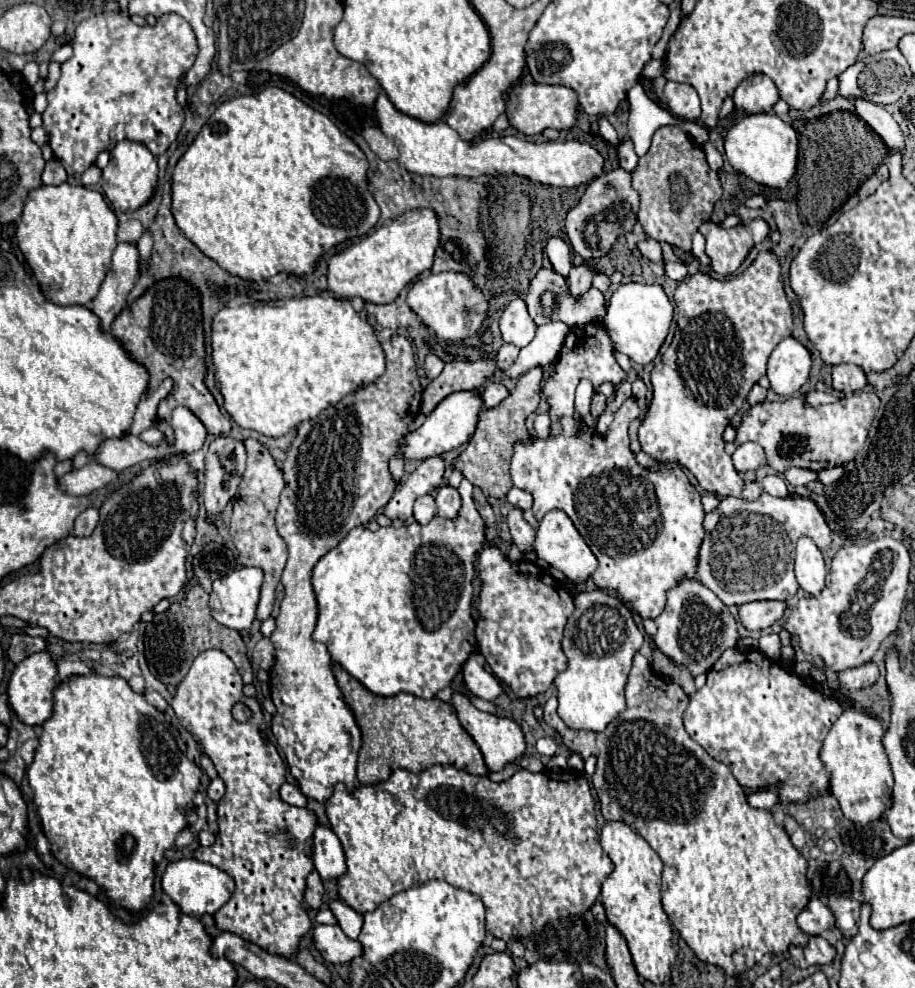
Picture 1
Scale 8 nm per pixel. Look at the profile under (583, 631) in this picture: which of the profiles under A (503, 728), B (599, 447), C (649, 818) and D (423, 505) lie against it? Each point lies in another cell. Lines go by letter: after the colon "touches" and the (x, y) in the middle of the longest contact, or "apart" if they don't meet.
A: apart
B: touches (618, 596)
C: touches (611, 721)
D: apart

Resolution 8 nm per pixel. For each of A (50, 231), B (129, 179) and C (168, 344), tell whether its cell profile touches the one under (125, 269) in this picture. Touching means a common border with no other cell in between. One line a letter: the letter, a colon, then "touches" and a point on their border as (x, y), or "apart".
A: touches (105, 275)
B: apart
C: touches (116, 316)

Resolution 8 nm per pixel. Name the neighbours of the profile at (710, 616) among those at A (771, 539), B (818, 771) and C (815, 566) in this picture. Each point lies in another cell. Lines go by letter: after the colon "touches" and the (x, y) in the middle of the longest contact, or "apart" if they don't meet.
A: touches (711, 591)
B: touches (719, 657)
C: apart

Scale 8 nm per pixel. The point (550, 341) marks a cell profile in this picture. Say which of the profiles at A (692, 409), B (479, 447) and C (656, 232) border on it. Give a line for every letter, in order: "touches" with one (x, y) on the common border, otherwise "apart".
A: apart
B: touches (529, 369)
C: apart

